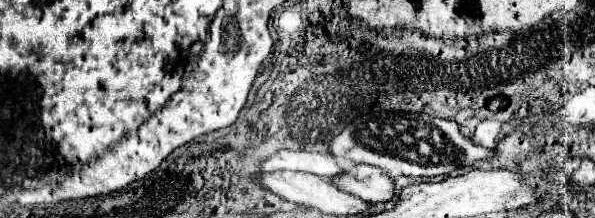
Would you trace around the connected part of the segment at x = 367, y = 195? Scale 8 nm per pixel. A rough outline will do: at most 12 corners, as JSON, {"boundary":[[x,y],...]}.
{"boundary":[[359,165],[333,177],[333,185],[363,201],[389,201],[393,179]]}

